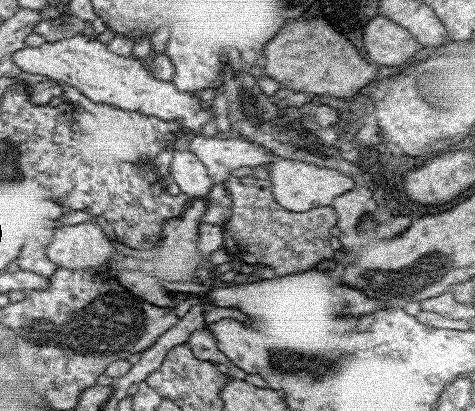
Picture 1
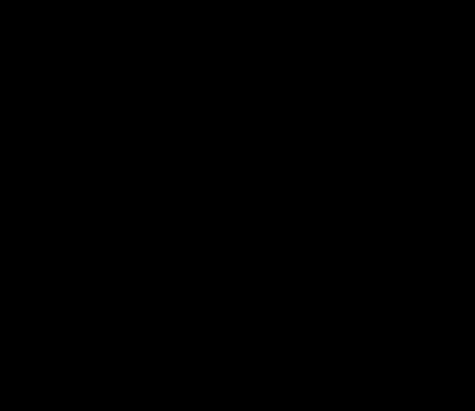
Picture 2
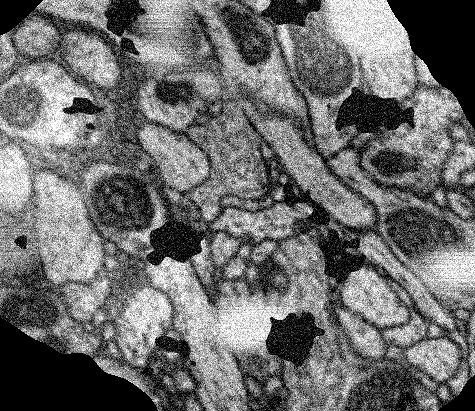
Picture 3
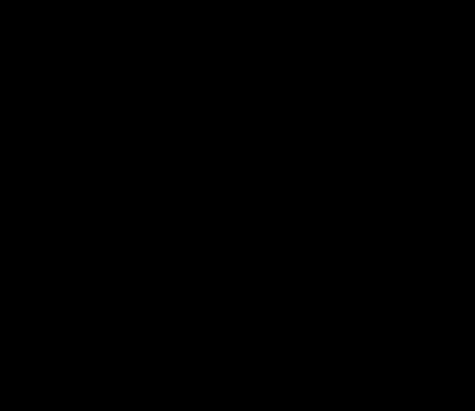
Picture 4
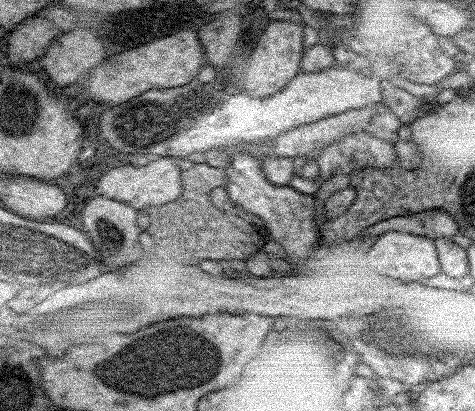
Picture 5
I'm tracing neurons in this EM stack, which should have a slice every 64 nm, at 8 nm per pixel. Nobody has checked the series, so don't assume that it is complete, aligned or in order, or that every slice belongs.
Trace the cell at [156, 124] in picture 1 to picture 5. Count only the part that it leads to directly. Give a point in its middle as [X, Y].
[364, 152]

